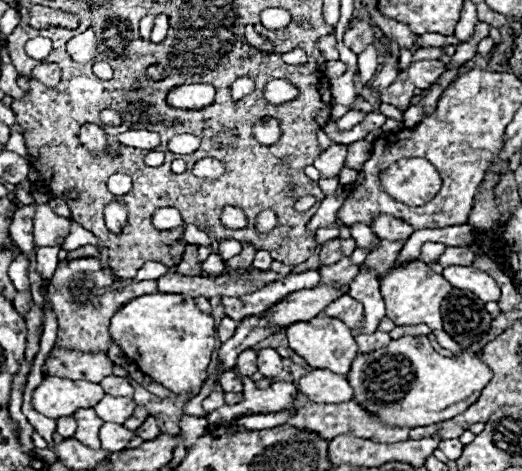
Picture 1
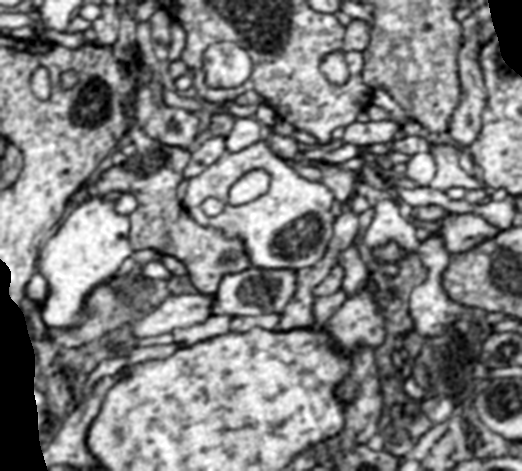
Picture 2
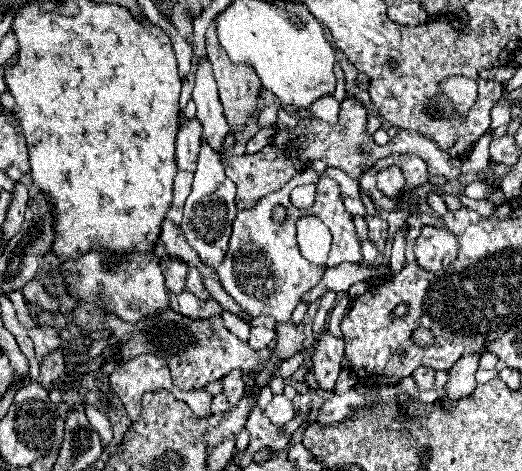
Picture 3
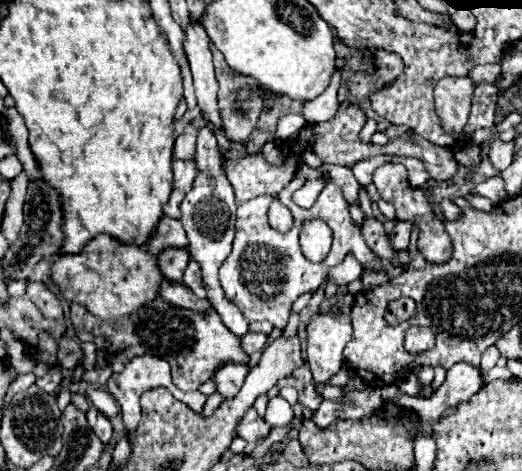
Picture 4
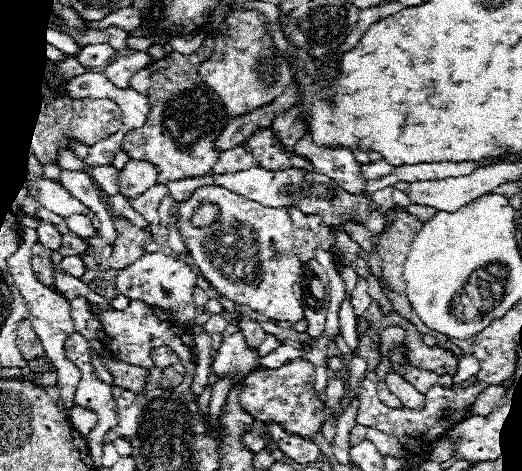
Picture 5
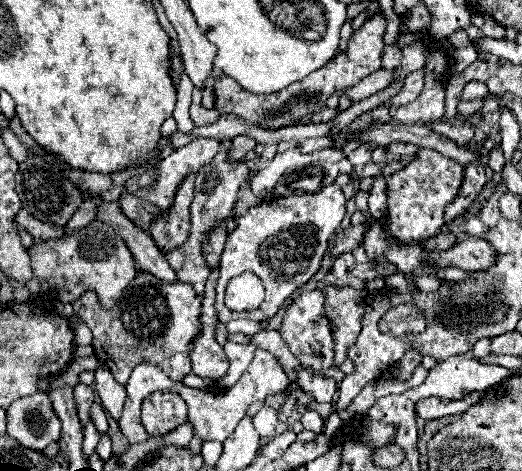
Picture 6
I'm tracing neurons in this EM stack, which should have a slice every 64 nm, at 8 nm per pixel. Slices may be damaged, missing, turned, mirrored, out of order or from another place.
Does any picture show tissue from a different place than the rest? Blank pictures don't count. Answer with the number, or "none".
1

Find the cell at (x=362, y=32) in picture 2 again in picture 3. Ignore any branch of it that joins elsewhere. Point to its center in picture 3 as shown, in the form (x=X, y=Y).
(x=425, y=376)

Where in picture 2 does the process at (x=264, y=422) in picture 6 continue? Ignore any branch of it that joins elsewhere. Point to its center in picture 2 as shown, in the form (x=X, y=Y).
(x=423, y=167)

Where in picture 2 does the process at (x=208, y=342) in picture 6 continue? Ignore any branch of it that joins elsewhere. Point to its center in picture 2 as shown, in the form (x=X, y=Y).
(x=421, y=213)

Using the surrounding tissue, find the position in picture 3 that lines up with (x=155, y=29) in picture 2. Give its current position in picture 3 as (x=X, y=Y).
(x=489, y=191)

